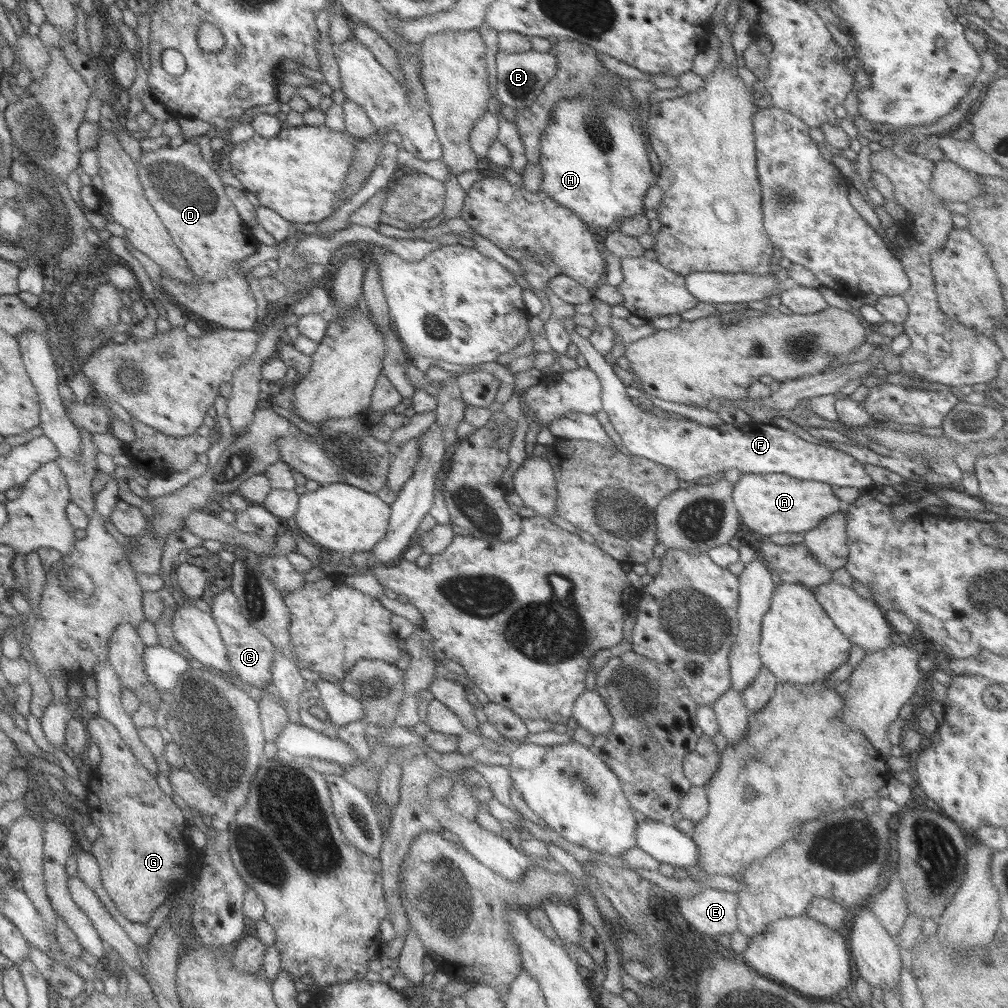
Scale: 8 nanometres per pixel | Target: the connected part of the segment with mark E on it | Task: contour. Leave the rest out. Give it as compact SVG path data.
M706 888L697 896L679 899L677 909L691 930L716 938L736 929L737 894Z

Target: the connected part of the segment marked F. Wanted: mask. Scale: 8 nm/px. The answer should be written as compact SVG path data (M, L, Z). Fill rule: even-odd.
M571 318L563 322L563 329L570 342L585 360L585 366L595 373L600 384L601 411L609 418L609 424L619 436L622 448L632 457L649 460L672 470L678 480L690 483L702 482L712 474L726 470L739 470L739 474L778 474L799 480L825 483L830 487L849 486L864 489L873 486L872 480L864 471L863 465L848 453L825 445L807 442L791 432L761 422L751 422L745 426L723 423L720 427L701 426L687 420L665 420L641 412L633 406L625 392L624 382L617 379L611 365L589 345L586 338L575 333Z

